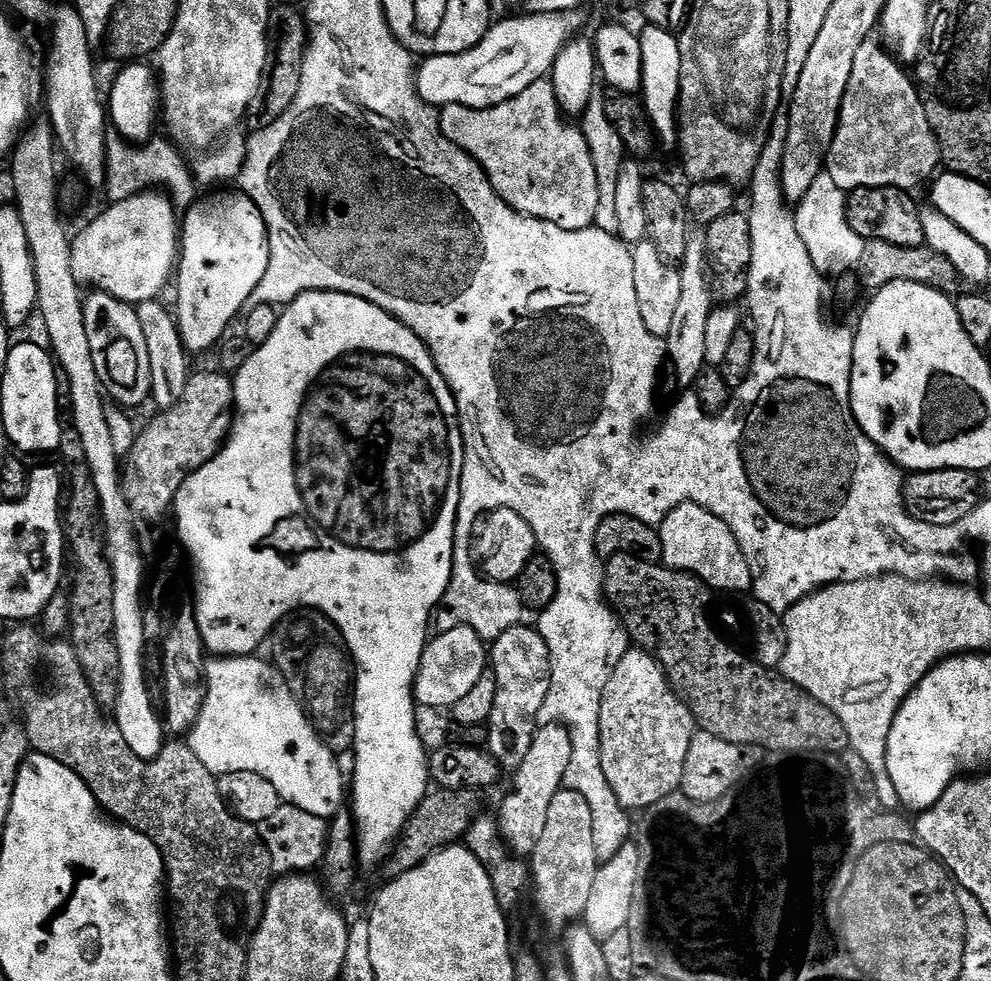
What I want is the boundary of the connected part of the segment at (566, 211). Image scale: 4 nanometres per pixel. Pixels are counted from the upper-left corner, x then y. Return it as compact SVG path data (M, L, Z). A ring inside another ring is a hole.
M547 79L534 82L534 86L522 90L522 94L493 108L449 104L440 117L444 137L453 142L462 142L463 147L480 161L496 193L515 212L562 226L562 230L567 232L577 232L595 225L600 202L600 179L594 170L594 158L583 131L571 123L575 124L562 111L556 101L556 92Z

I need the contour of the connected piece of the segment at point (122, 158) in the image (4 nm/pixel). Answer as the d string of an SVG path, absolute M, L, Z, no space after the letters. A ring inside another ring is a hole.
M153 138L147 142L137 143L135 146L129 146L124 142L119 142L120 144L109 143L108 179L106 181L106 193L108 192L107 199L109 201L126 200L130 196L138 196L142 192L155 188L166 190L167 195L180 206L183 204L186 204L185 206L191 205L197 199L195 196L198 185L185 157L171 139L163 139Z

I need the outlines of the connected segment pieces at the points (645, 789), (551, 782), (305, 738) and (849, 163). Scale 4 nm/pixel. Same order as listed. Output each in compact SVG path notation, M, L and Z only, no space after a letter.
M640 646L629 647L620 657L610 682L600 703L600 749L602 750L602 770L606 770L606 782L614 790L614 798L629 810L646 810L662 798L673 795L682 782L686 766L686 753L690 750L692 736L697 732L696 717L683 696L669 680L668 673L660 665L651 651Z
M541 723L537 727L530 754L526 754L514 774L516 792L510 793L501 802L500 812L498 811L500 833L513 853L531 854L534 846L538 846L538 838L542 838L542 833L546 830L546 814L550 810L550 802L554 802L554 794L558 794L564 787L571 753L570 734L563 724Z
M255 655L251 656L229 656L227 658L212 658L207 661L206 664L206 685L207 685L207 692L205 694L205 700L204 704L201 706L200 710L200 716L197 718L196 723L193 725L193 727L190 729L190 731L187 733L186 736L186 743L190 746L190 750L194 750L194 754L198 754L198 758L202 762L202 766L206 766L206 770L210 770L212 772L212 775L219 778L222 776L225 776L226 774L230 774L231 772L253 772L254 774L262 774L262 778L266 778L272 786L274 786L274 790L278 790L278 794L280 795L281 801L285 804L293 804L294 806L298 807L301 810L306 810L309 814L317 815L318 818L322 818L324 820L331 821L332 817L341 809L341 804L343 798L345 801L346 798L346 772L343 772L342 769L340 769L340 764L338 761L337 753L333 752L331 748L328 748L325 746L324 741L320 739L320 736L316 733L316 725L313 723L313 721L310 719L305 705L301 703L301 701L298 699L297 693L293 691L291 687L287 683L279 682L280 684L276 684L273 686L273 688L268 688L267 680L271 678L273 669L270 667L268 669L268 664L264 660L256 660L260 659L257 658Z
M865 42L856 55L848 92L840 106L840 119L836 125L836 136L832 139L826 172L848 194L865 188L916 190L923 180L931 178L936 167L941 167L940 141L928 120L928 109L914 80L912 85L911 78L904 73L907 71L879 43L872 43Z

